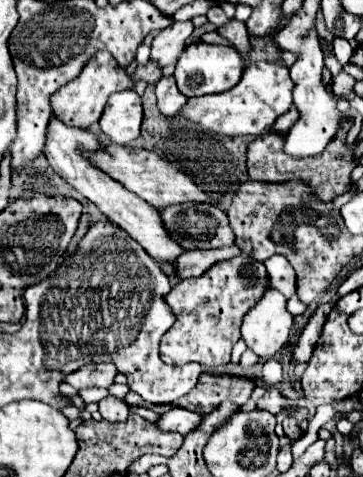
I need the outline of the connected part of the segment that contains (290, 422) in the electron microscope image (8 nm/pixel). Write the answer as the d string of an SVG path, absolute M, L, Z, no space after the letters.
M285 417L285 419L283 419L283 429L285 429L285 435L291 437L291 439L299 439L299 437L303 435L301 429L297 427L295 417Z

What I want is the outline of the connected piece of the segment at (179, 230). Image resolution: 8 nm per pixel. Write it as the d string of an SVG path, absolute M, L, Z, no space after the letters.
M179 203L179 205L169 205L161 211L161 219L171 233L171 237L181 245L185 251L193 249L219 249L219 247L229 247L233 245L233 231L229 227L227 213L217 209L211 203Z

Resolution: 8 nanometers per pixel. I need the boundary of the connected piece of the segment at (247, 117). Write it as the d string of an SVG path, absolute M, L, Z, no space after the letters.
M267 61L251 63L241 81L225 91L215 95L203 95L203 97L191 97L187 105L179 111L181 117L191 117L191 123L205 127L205 131L219 133L225 137L233 135L263 135L271 129L275 119L289 111L293 103L293 81L289 77L289 69L285 65L275 65Z

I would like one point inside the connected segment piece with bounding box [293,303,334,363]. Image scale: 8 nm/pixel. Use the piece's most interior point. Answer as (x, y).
(304, 347)

